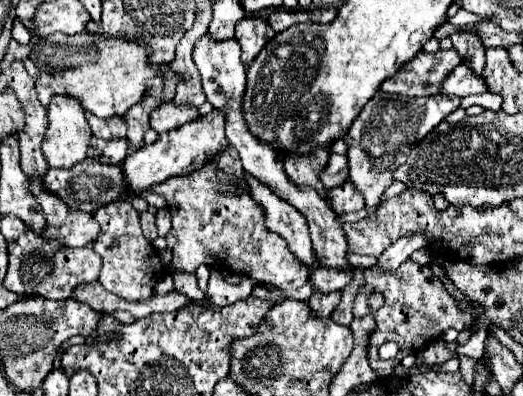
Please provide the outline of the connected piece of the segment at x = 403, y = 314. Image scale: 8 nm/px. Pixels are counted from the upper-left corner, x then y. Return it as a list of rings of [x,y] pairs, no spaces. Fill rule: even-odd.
[[[412,260],[404,262],[396,272],[382,272],[380,268],[368,268],[366,286],[358,292],[352,312],[358,318],[372,314],[376,320],[376,330],[370,340],[368,360],[370,360],[372,370],[378,372],[378,376],[382,376],[382,378],[392,374],[392,368],[400,362],[400,358],[406,358],[408,354],[416,354],[418,350],[436,342],[444,334],[444,330],[456,328],[460,332],[472,324],[472,316],[462,312],[456,306],[456,302],[446,292],[444,284],[432,274],[432,270],[428,266],[420,266]],[[372,292],[380,292],[384,296],[384,304],[376,312],[372,312],[368,306],[368,298],[372,296]],[[388,340],[396,342],[400,346],[400,352],[392,360],[382,360],[378,356],[378,348]]]

